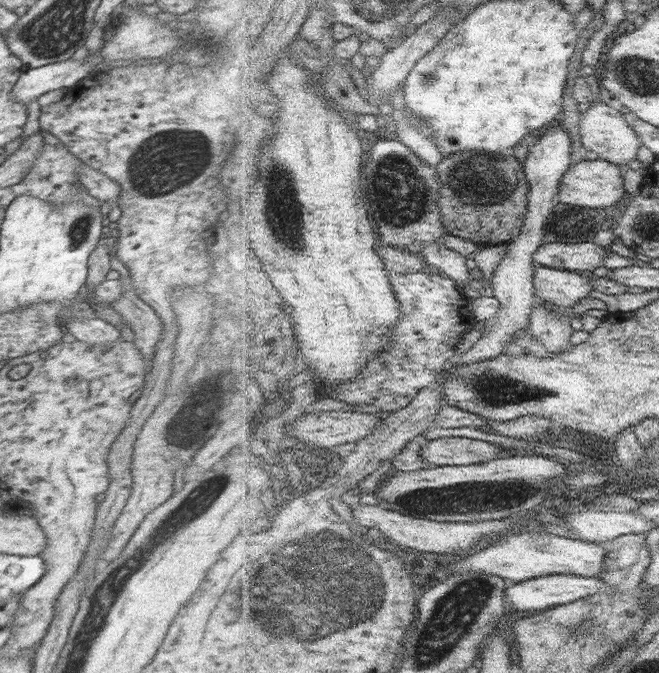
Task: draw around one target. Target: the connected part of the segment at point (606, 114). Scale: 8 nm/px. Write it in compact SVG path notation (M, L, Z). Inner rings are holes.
M601 98L592 102L592 108L581 115L580 125L584 147L598 153L600 158L609 160L616 165L628 166L630 162L634 162L638 158L643 140L633 127L631 117L612 108Z

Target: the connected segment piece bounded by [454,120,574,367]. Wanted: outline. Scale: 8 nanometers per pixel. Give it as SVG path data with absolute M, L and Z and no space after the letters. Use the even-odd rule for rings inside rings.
M561 120L548 127L546 133L531 145L530 155L523 164L531 184L528 218L522 234L508 243L508 253L498 265L492 278L494 294L501 302L501 310L496 315L489 331L483 334L474 347L460 356L461 359L454 367L499 358L505 354L506 347L515 342L517 334L523 328L529 328L532 325L532 315L539 302L535 256L545 245L546 234L548 234L546 222L550 220L554 206L557 205L564 177L574 164L572 153L572 138L570 138L570 133L563 126Z

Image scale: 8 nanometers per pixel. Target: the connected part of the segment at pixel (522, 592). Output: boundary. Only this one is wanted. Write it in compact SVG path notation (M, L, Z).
M548 575L522 583L511 582L507 599L520 610L544 611L556 605L565 605L582 598L591 598L598 592L611 591L598 577L579 575Z

